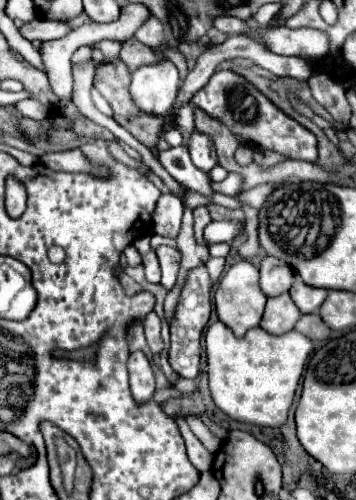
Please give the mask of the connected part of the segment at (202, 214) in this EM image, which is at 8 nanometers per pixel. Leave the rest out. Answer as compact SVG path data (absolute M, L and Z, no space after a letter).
M196 208L194 210L194 240L198 244L204 243L203 230L206 228L206 224L210 224L208 210L206 208Z

